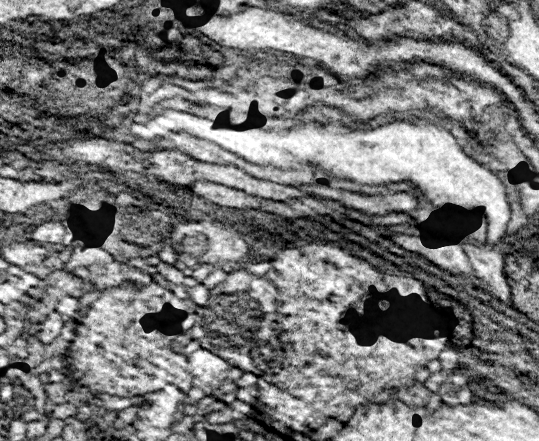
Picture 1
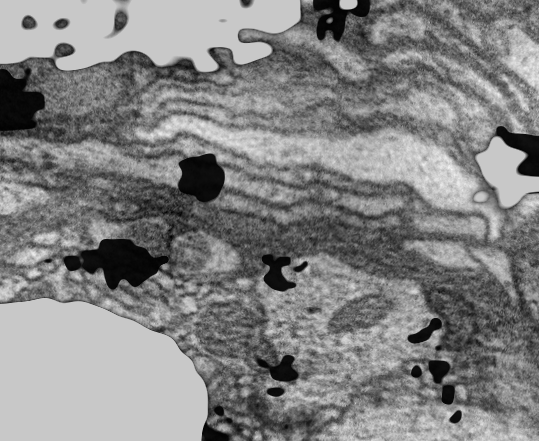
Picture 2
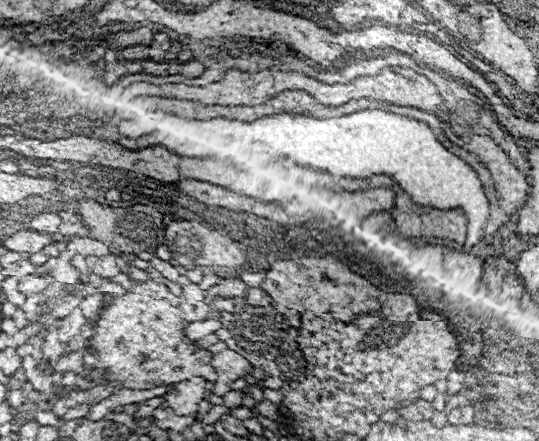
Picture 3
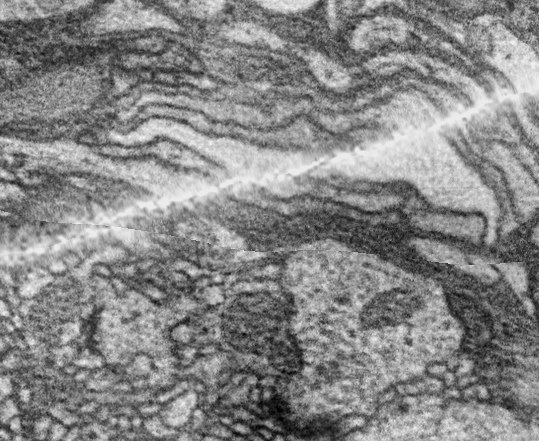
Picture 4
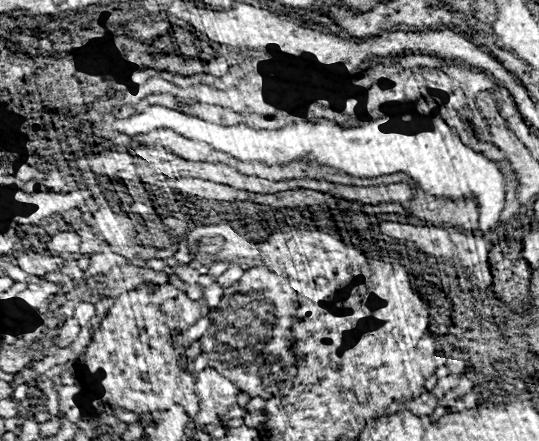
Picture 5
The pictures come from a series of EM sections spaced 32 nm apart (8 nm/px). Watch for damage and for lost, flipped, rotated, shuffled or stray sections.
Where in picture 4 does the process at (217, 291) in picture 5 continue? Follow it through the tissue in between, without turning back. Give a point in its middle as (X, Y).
(214, 296)

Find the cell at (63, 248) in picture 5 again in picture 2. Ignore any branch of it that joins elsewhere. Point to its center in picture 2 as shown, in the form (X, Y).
(49, 237)

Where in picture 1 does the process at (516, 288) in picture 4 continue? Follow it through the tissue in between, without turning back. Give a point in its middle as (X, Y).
(488, 264)

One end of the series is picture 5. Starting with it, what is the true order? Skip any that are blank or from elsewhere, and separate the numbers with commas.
5, 1, 3, 2, 4

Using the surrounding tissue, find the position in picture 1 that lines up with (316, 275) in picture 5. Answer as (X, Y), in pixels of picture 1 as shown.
(330, 293)

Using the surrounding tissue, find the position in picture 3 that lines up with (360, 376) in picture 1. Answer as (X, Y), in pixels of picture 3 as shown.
(375, 395)

